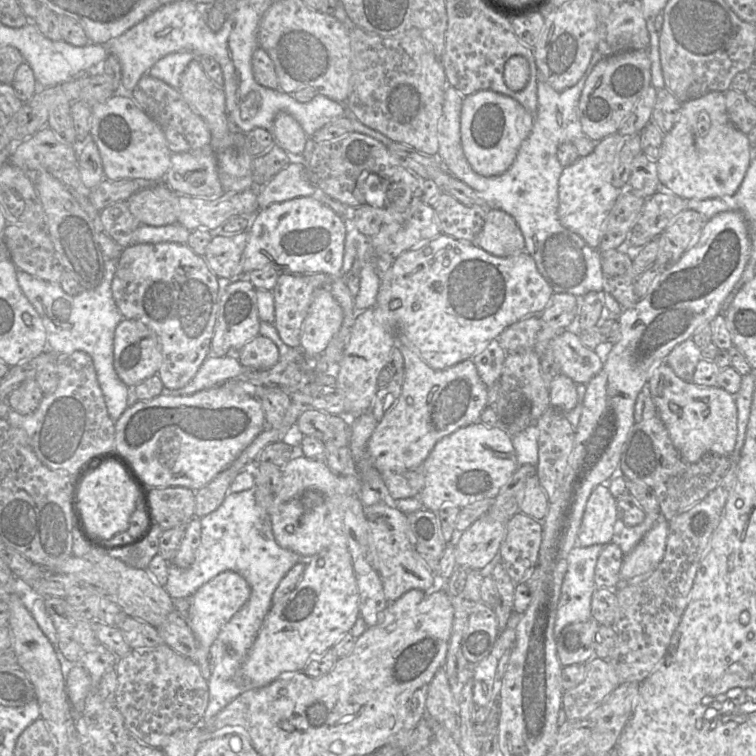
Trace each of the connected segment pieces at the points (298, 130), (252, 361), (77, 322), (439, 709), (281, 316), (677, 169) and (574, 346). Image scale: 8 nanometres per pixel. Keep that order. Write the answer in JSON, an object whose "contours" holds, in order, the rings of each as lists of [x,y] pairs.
{"contours":[[[[284,111],[276,114],[272,135],[274,143],[285,150],[291,157],[302,155],[308,139],[298,121]]],[[[262,335],[248,341],[238,352],[239,363],[247,370],[264,370],[279,361],[279,351],[275,343]]],[[[106,260],[104,277],[100,285],[75,296],[67,294],[60,283],[48,282],[17,270],[17,279],[22,292],[34,306],[45,326],[47,349],[55,354],[83,351],[91,356],[108,414],[115,422],[128,408],[129,392],[129,387],[121,381],[114,368],[114,334],[117,325],[123,319],[112,292],[117,264],[118,260]]],[[[444,666],[428,686],[426,713],[449,732],[459,726],[460,707],[452,695]]],[[[280,273],[273,288],[275,321],[273,325],[277,329],[281,340],[291,348],[300,348],[300,334],[302,324],[307,316],[309,307],[315,296],[315,289],[308,278],[304,275],[294,275],[289,273]]],[[[712,91],[684,102],[674,127],[663,136],[656,161],[660,190],[683,199],[731,196],[739,189],[750,162],[749,140],[730,120],[725,93]]],[[[569,328],[553,338],[549,344],[560,372],[576,384],[585,384],[603,368],[603,355],[588,349],[580,340],[579,332]]]]}

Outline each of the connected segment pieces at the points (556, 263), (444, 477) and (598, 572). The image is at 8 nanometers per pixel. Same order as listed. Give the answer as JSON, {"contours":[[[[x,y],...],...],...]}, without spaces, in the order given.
{"contours":[[[[597,50],[580,80],[572,87],[556,91],[542,80],[537,82],[538,107],[533,128],[522,142],[513,164],[504,173],[485,177],[476,173],[467,161],[461,144],[460,123],[462,95],[447,85],[443,112],[438,121],[439,150],[437,158],[446,170],[471,187],[483,198],[488,209],[501,209],[517,222],[524,240],[525,252],[535,261],[537,269],[554,294],[568,293],[581,299],[588,292],[604,289],[602,257],[578,234],[565,228],[558,217],[558,185],[563,167],[557,158],[558,147],[585,136],[579,117],[579,102],[587,78],[604,56]]],[[[478,421],[459,428],[436,443],[429,456],[418,467],[418,471],[424,478],[424,487],[417,497],[421,500],[424,508],[433,512],[437,512],[443,506],[463,508],[482,499],[494,499],[518,467],[512,436],[506,429],[499,424],[489,427]]],[[[614,542],[603,546],[594,573],[596,589],[617,589],[622,584],[620,580],[620,569],[624,556],[620,547]]]]}

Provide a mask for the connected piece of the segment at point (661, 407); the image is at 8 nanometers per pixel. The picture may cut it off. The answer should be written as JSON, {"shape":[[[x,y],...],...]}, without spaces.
{"shape":[[[663,361],[655,366],[647,390],[682,459],[698,462],[705,454],[729,457],[737,438],[737,407],[734,396],[721,387],[697,386],[680,379]]]}

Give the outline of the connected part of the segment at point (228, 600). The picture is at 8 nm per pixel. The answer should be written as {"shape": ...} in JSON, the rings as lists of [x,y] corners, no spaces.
{"shape":[[[229,570],[219,573],[190,597],[187,621],[199,644],[193,661],[199,666],[201,675],[207,682],[211,675],[210,648],[222,627],[245,605],[250,594],[251,587],[248,582],[239,573]]]}

